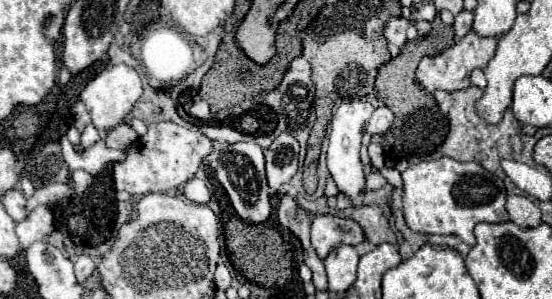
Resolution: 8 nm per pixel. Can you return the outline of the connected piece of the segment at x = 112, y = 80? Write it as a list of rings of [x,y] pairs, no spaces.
[[[115,64],[115,66],[107,66],[101,74],[97,74],[81,92],[81,100],[89,110],[89,116],[93,120],[93,126],[99,132],[107,132],[115,126],[119,126],[121,122],[125,122],[127,114],[131,112],[133,104],[141,98],[143,94],[143,86],[141,86],[141,78],[139,74],[125,64]]]

